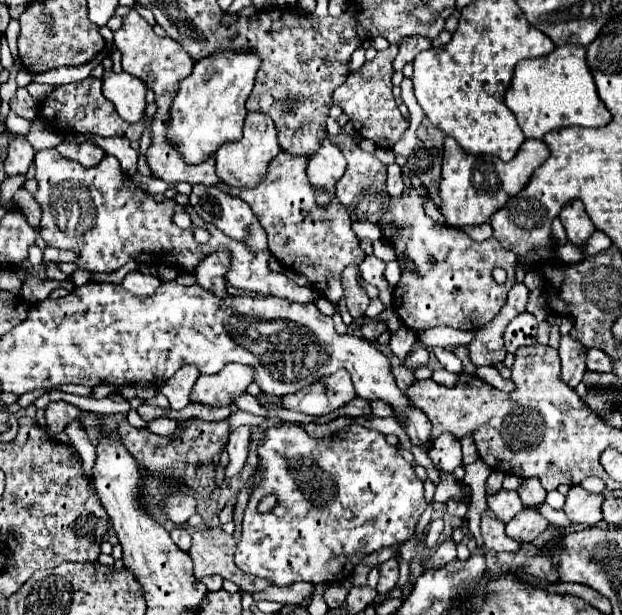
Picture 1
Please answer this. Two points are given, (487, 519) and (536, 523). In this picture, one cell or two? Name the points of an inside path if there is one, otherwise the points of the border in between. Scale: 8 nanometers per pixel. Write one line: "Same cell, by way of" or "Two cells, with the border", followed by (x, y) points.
Two cells, with the border (506, 523), (505, 534), (507, 534), (507, 536), (510, 536), (511, 538), (514, 538), (514, 541), (519, 542), (520, 545)

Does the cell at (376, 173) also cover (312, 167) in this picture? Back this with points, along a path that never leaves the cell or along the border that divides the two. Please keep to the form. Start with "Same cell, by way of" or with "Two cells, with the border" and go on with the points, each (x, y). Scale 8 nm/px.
Two cells, with the border (332, 139), (347, 161), (345, 173), (341, 176), (340, 180), (337, 180), (335, 196)

